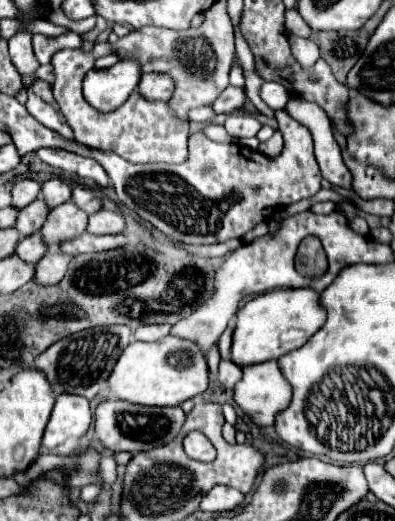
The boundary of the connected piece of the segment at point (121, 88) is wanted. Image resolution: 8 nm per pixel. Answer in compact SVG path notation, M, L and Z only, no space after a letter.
M119 60L107 70L89 70L83 80L83 96L93 108L111 112L131 96L139 76L137 60Z

